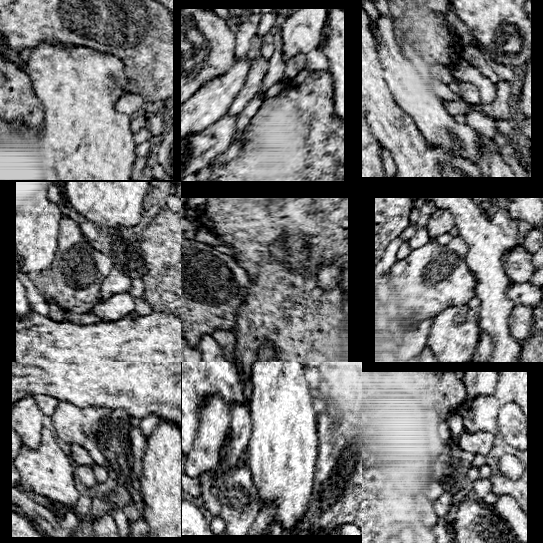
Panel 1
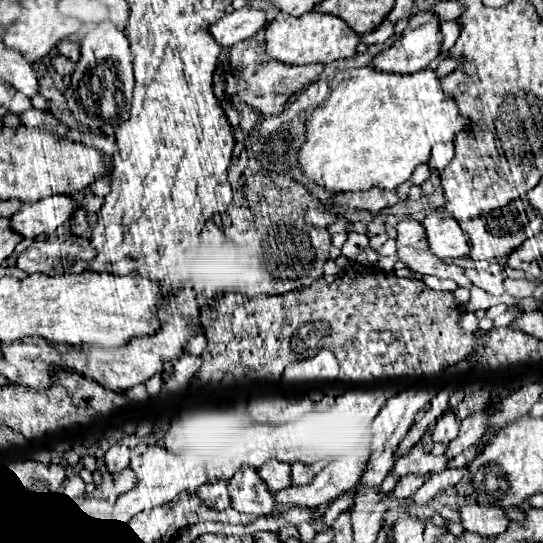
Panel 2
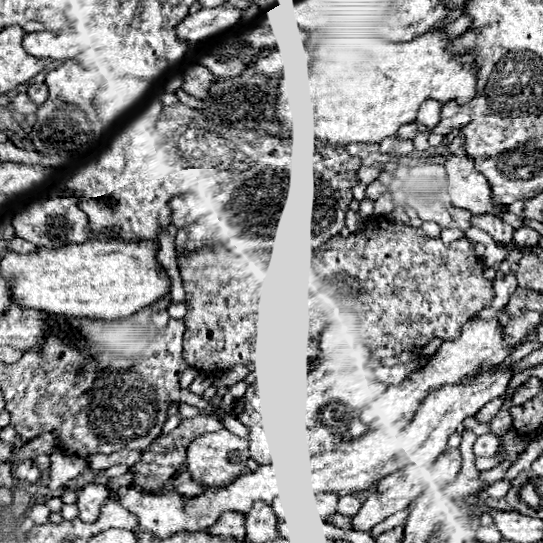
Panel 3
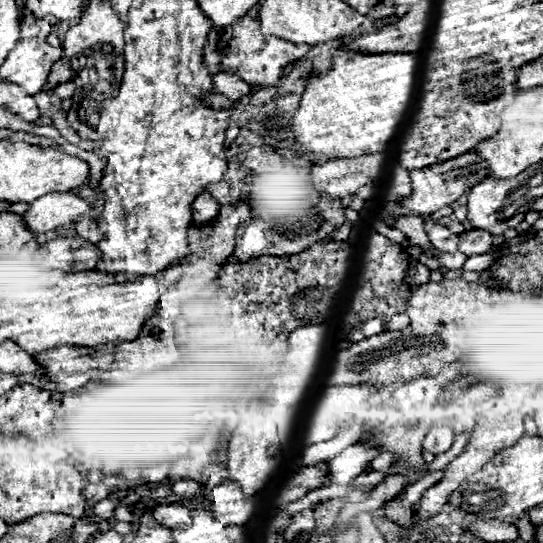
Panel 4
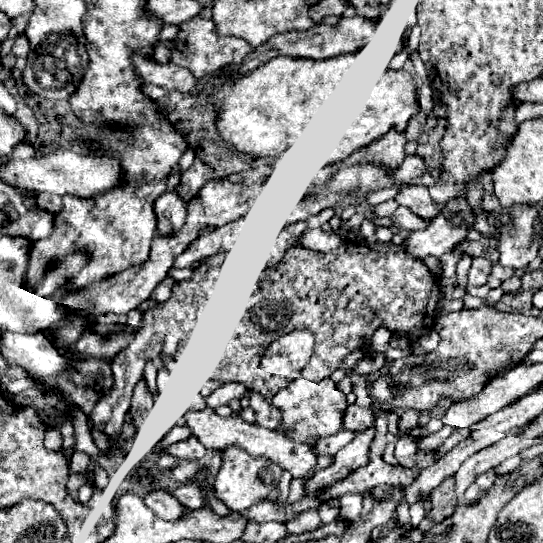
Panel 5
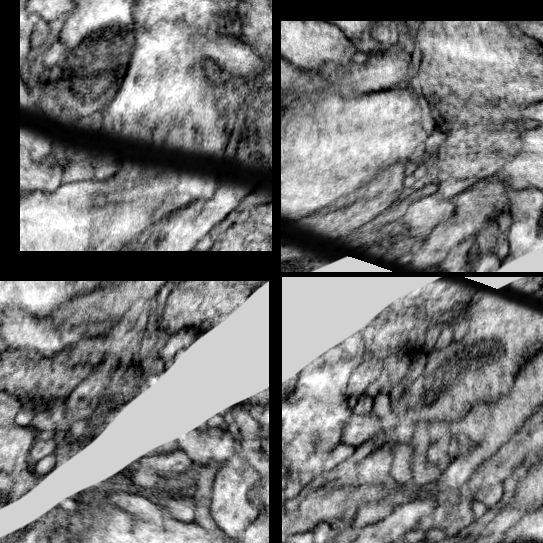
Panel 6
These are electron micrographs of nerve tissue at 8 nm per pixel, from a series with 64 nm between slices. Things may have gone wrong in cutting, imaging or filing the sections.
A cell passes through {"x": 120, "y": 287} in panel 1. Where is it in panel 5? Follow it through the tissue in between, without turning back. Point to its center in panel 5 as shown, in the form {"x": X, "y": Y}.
{"x": 172, "y": 77}

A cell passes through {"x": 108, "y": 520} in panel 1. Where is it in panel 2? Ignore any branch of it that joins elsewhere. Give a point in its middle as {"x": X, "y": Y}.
{"x": 0, "y": 93}

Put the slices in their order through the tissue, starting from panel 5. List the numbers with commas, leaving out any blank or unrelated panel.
5, 6, 4, 2, 3, 1

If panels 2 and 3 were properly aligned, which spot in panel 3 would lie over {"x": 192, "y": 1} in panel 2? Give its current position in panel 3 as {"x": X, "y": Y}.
{"x": 150, "y": 4}

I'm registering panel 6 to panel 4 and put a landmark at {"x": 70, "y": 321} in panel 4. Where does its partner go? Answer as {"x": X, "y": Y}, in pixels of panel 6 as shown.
{"x": 89, "y": 236}

